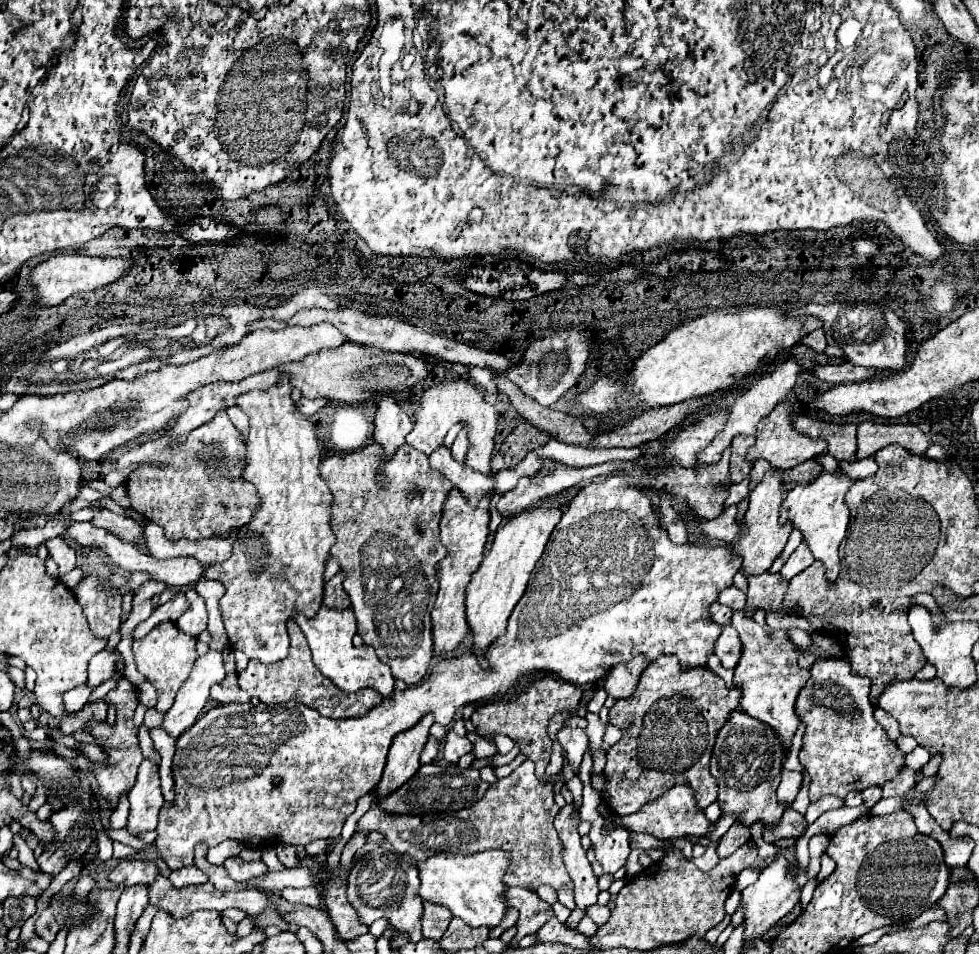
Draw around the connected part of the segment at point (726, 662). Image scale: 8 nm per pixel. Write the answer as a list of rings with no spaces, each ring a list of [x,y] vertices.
[[[725,626],[721,636],[717,638],[715,654],[719,656],[719,660],[725,668],[735,668],[735,662],[739,660],[739,654],[741,654],[741,646],[739,646],[739,638],[731,626]]]

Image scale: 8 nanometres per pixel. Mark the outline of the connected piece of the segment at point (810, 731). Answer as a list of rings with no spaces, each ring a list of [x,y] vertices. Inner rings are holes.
[[[819,658],[813,664],[811,678],[795,704],[799,718],[807,724],[799,762],[811,774],[811,802],[827,794],[845,798],[851,790],[883,786],[905,770],[905,754],[873,718],[875,708],[869,702],[869,692],[871,680],[853,674],[845,658]]]

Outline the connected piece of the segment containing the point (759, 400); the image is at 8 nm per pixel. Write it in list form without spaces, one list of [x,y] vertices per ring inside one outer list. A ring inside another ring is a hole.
[[[789,358],[789,360],[781,362],[779,366],[775,366],[775,370],[771,374],[759,378],[759,382],[755,386],[751,386],[745,394],[737,396],[735,402],[733,402],[733,406],[731,406],[731,410],[729,410],[731,414],[729,414],[729,420],[727,420],[725,428],[715,436],[715,440],[703,452],[699,452],[699,460],[703,464],[713,464],[713,462],[719,460],[723,448],[727,448],[731,444],[733,436],[737,436],[737,434],[755,434],[755,426],[759,424],[759,420],[765,418],[769,414],[769,410],[773,410],[775,404],[779,404],[791,392],[791,388],[795,386],[795,380],[797,380],[799,370],[801,368],[799,368],[797,360],[795,358]]]

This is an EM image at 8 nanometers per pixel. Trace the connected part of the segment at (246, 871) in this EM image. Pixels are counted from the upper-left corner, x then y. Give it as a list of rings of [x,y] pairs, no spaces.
[[[239,856],[227,858],[223,866],[233,880],[249,880],[249,878],[255,878],[255,876],[261,876],[267,872],[263,862],[245,862]]]

